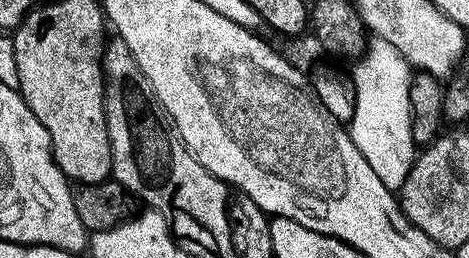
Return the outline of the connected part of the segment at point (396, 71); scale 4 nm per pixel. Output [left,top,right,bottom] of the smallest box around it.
[349,39,417,192]

